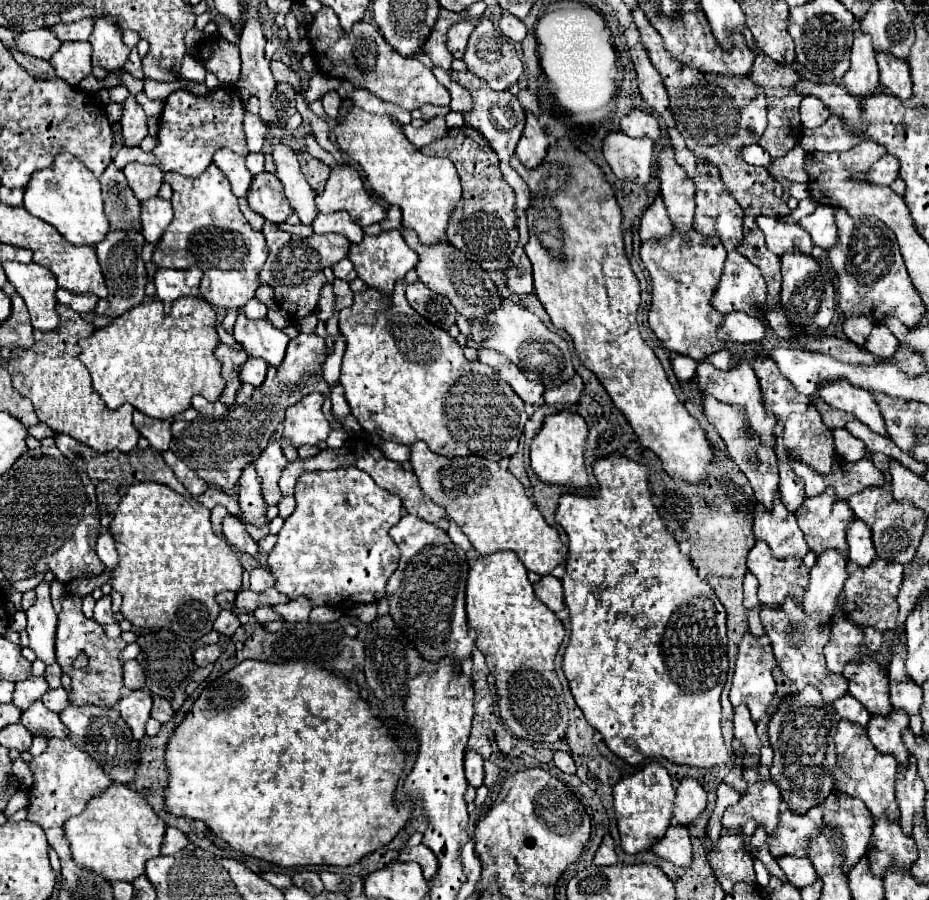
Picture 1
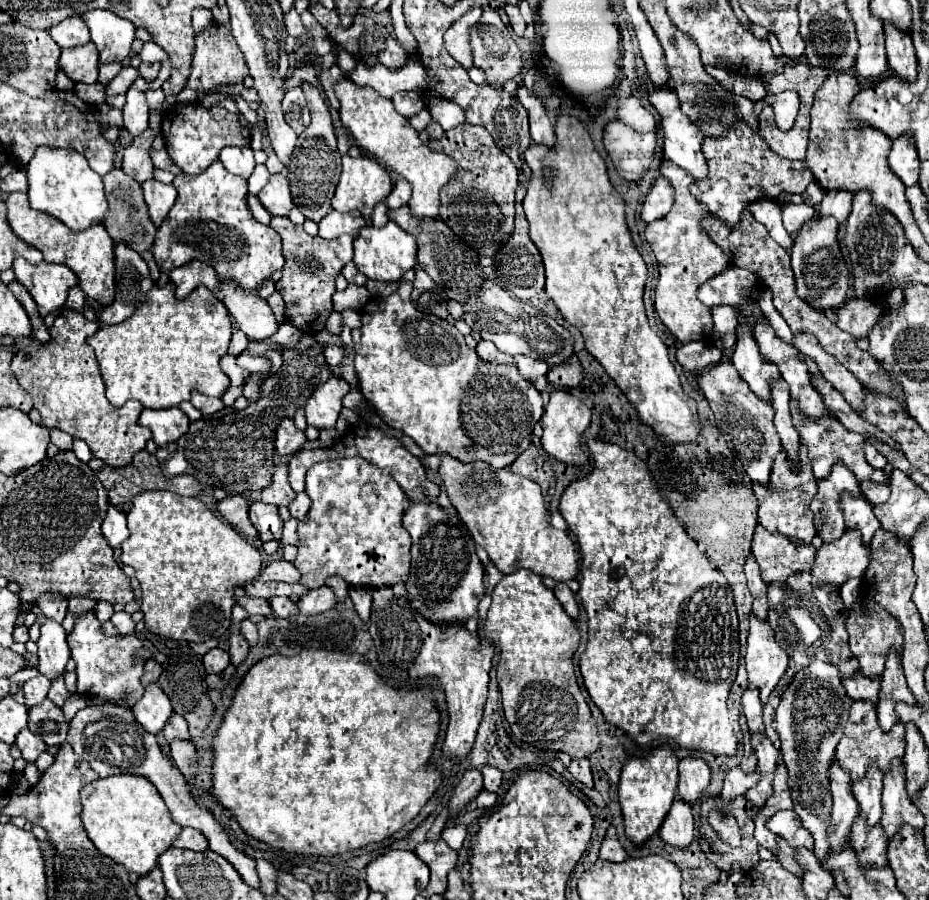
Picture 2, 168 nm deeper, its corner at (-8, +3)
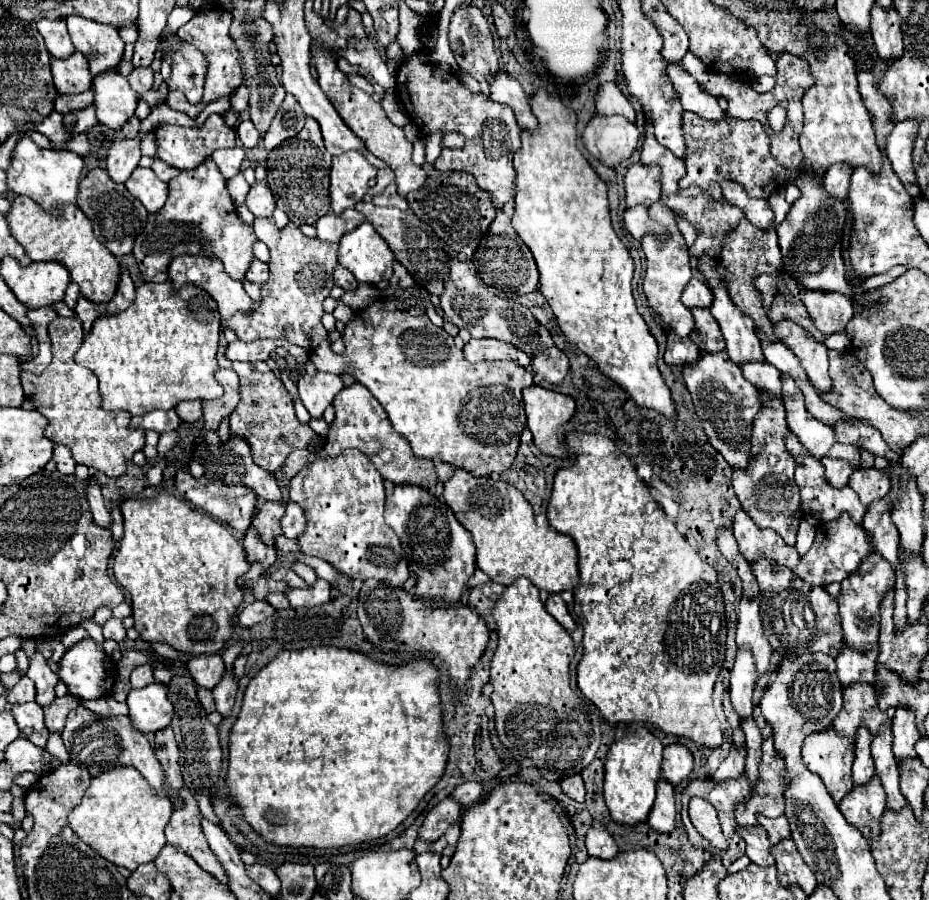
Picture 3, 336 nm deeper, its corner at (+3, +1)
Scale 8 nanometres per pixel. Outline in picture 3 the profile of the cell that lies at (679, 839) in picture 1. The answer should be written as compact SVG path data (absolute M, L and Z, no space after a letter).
M659 779L657 783L657 799L653 803L653 809L647 817L647 823L659 831L659 833L669 833L675 829L675 789L665 781Z

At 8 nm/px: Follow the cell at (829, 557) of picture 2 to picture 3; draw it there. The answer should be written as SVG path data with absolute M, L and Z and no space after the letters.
M841 515L839 519L817 527L815 543L809 549L809 553L801 557L799 565L795 567L795 573L799 575L799 579L813 585L825 587L831 583L841 583L843 579L847 579L847 575L857 571L857 567L861 565L863 557L869 551L871 551L871 543L867 543L867 531L863 531L863 525L855 523L849 515Z

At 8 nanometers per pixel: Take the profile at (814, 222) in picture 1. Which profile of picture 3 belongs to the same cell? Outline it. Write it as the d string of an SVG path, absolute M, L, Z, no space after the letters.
M837 163L835 167L829 167L827 175L825 175L825 189L837 199L847 199L851 173L853 173L853 169L847 167L845 163Z

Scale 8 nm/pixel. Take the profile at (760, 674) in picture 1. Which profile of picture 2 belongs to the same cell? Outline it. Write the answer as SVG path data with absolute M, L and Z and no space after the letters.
M750 615L746 671L748 689L760 691L760 701L766 705L776 683L788 667L788 653L776 643L774 633L766 621L758 621Z

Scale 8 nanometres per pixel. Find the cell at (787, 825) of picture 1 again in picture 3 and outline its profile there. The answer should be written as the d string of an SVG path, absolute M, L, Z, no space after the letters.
M759 815L757 821L759 821L759 825L765 827L771 845L777 845L779 841L783 841L783 839L787 839L787 837L791 835L789 823L787 823L787 817L785 817L785 815L781 815L781 817L777 817L777 819L769 819L769 817L765 817L765 815Z

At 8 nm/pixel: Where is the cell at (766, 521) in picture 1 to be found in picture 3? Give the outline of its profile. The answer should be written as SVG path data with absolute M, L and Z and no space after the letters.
M761 397L761 409L759 415L755 415L753 423L753 445L751 445L751 467L745 469L733 469L733 489L735 495L743 507L743 511L755 521L757 527L769 527L775 533L783 537L787 545L795 545L797 527L801 521L801 495L799 487L795 483L795 461L787 453L783 445L783 437L789 433L783 403L767 403L767 399Z

